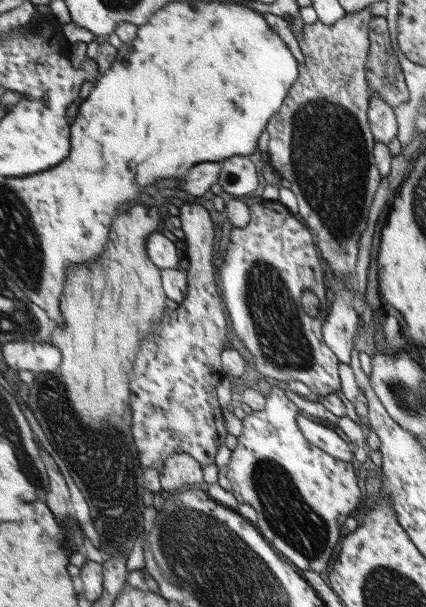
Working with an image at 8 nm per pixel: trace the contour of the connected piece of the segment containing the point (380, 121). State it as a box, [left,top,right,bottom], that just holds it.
[368,94,398,144]

